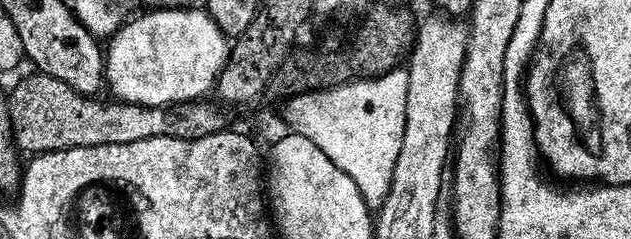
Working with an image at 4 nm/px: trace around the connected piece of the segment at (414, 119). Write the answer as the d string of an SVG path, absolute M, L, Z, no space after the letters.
M448 17L428 19L418 27L416 46L412 48L410 62L407 64L409 85L409 105L406 107L405 141L402 153L394 169L390 197L412 197L416 201L435 201L440 199L440 181L444 175L444 165L448 159L448 138L452 130L458 127L458 108L460 101L460 83L466 78L464 62L468 52L469 28L463 22Z

